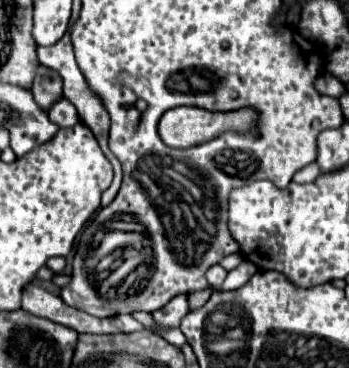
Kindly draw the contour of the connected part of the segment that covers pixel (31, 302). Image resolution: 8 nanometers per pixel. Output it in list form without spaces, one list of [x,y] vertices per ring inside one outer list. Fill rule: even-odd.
[[[28,284],[22,294],[22,308],[42,316],[52,318],[54,322],[66,324],[68,328],[74,328],[76,332],[88,332],[88,334],[116,334],[116,332],[140,332],[146,330],[140,322],[136,322],[130,314],[118,314],[110,318],[98,318],[86,312],[80,312],[78,308],[70,308],[60,296],[54,296],[46,292],[44,288],[36,284]]]

